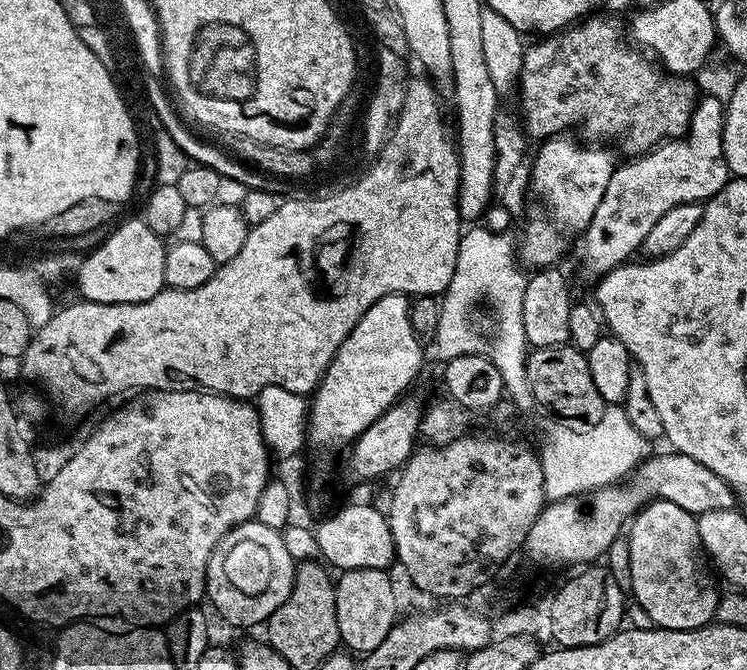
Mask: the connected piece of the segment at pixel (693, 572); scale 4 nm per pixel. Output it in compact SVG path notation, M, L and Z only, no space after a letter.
M654 500L636 513L626 537L633 579L631 595L650 614L655 627L694 630L713 623L722 592L712 581L710 561L698 538L696 517L682 510L682 506L674 506L674 502Z

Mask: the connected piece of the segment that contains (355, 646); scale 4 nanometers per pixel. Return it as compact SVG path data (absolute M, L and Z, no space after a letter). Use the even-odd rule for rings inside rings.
M363 568L343 571L337 577L335 612L338 614L339 636L341 645L351 653L374 650L398 622L398 598L388 575L385 569Z

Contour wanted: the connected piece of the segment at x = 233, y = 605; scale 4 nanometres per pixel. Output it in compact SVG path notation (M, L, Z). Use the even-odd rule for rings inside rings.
M257 518L247 520L218 542L208 563L207 599L212 599L213 606L228 624L237 624L240 628L248 628L251 624L263 625L274 610L290 598L296 566L297 561L286 550L279 531L263 525Z

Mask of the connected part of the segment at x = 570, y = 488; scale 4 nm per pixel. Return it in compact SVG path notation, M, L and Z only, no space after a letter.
M609 404L602 419L590 430L570 430L559 422L548 422L544 428L544 446L538 455L544 479L544 499L551 502L571 496L582 496L593 488L619 484L632 475L641 460L650 455L650 441L634 430L626 410L619 404Z

